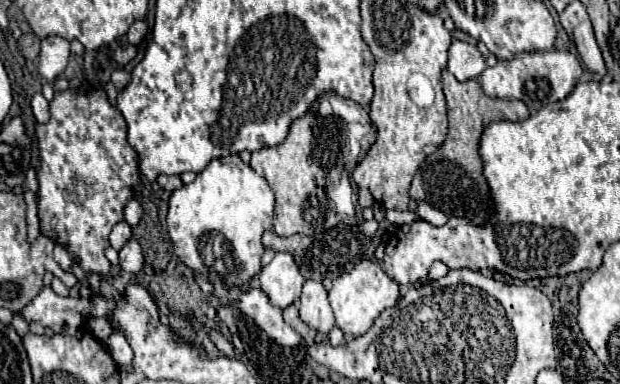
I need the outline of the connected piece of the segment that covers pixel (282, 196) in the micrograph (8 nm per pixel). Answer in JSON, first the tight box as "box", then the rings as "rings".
{"box":[251,111,349,237],"rings":[[[309,111],[305,117],[293,121],[285,143],[253,153],[251,167],[269,183],[277,199],[273,231],[279,237],[291,237],[295,233],[315,235],[323,231],[329,199],[325,189],[321,189],[321,179],[325,181],[337,169],[337,157],[345,157],[345,149],[349,149],[345,127],[339,117],[321,117]]]}

